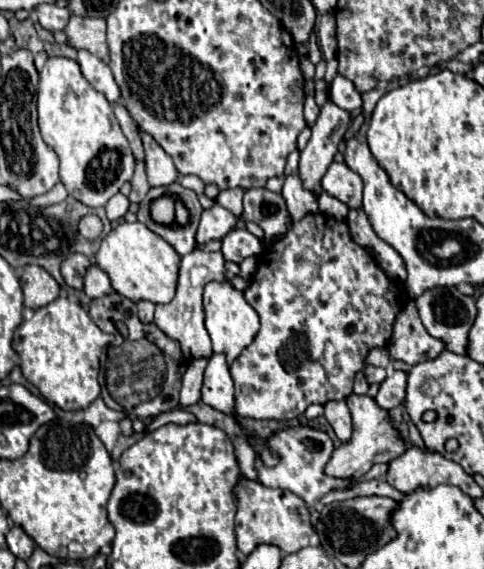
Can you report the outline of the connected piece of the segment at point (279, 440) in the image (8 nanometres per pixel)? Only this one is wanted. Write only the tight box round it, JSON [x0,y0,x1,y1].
[256,426,352,504]

